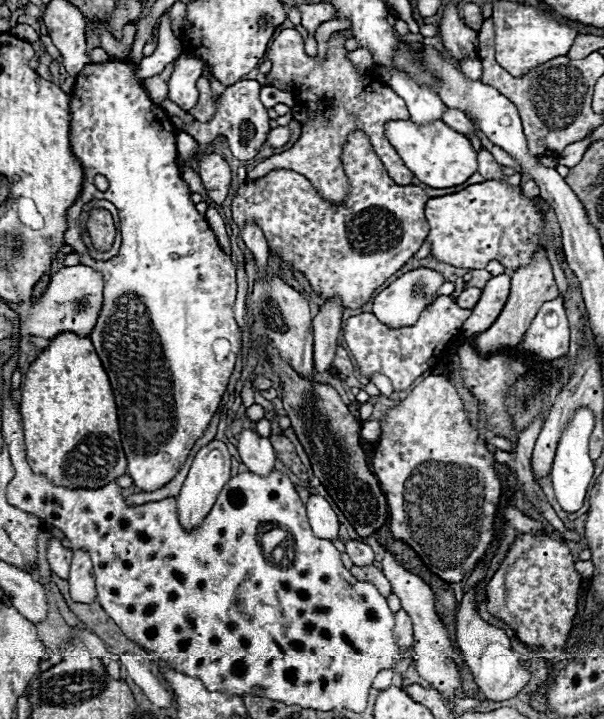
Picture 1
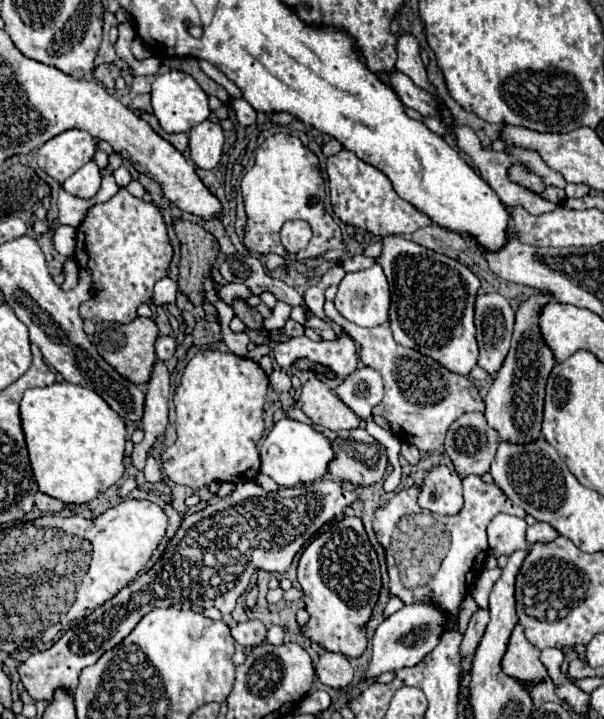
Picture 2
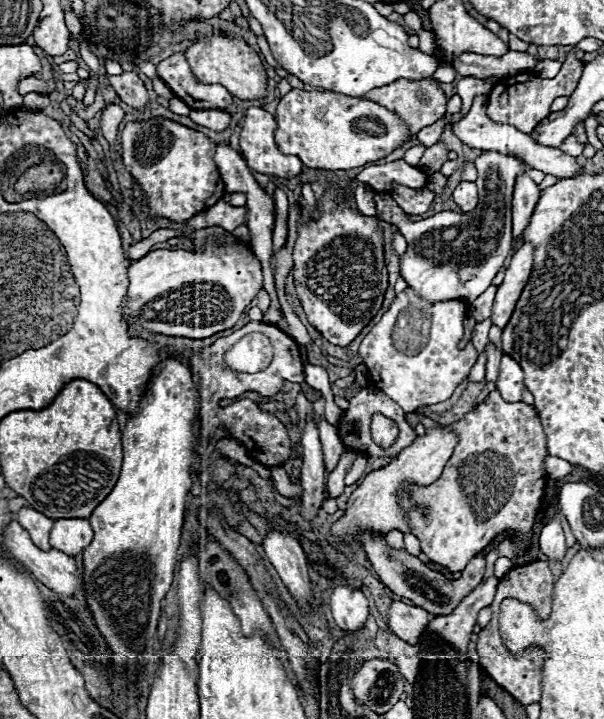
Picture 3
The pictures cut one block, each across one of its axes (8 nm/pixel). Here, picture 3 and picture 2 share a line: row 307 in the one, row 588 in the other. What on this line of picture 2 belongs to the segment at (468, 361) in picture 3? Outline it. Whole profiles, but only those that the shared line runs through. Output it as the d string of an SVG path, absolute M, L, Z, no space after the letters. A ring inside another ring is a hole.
M470 474L464 478L464 508L454 516L438 516L434 512L428 512L418 506L420 488L410 486L400 492L396 492L382 508L376 510L373 519L373 529L379 543L386 548L386 558L394 558L392 564L388 564L390 574L390 594L404 600L404 604L412 604L416 600L422 600L424 596L432 596L450 616L458 614L460 602L466 596L468 582L474 582L478 572L482 572L486 562L486 528L492 522L496 514L512 514L518 518L524 518L526 512L522 512L514 502L494 484L486 482L482 476Z

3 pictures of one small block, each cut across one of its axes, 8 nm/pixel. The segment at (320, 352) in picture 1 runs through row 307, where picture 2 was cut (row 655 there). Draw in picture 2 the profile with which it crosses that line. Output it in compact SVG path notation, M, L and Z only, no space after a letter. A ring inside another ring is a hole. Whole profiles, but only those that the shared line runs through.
M324 652L320 656L316 674L324 686L336 688L336 690L346 688L352 682L352 666L348 658L334 654L334 652Z

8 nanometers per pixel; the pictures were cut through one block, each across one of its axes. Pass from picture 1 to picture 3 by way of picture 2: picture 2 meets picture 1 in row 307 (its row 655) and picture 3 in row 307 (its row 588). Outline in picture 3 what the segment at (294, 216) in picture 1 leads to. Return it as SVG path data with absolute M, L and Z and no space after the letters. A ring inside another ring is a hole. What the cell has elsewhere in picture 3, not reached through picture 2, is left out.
M326 188L320 200L320 218L304 220L304 206L300 206L298 238L292 248L292 276L304 314L336 346L348 346L378 314L388 288L382 220L364 216L354 206L344 188Z

